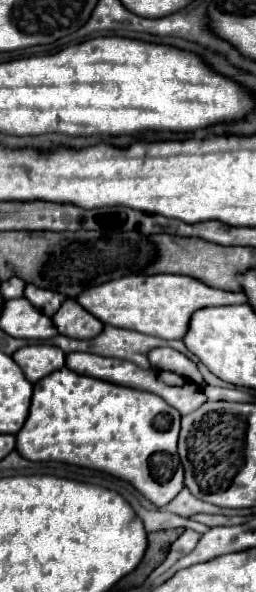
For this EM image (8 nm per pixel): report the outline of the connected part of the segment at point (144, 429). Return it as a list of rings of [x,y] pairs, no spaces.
[[[61,368],[59,372],[53,372],[34,384],[29,416],[25,420],[23,430],[17,434],[17,452],[23,458],[33,460],[33,462],[55,460],[55,462],[77,464],[83,468],[93,468],[93,470],[113,474],[117,478],[131,482],[153,504],[165,506],[181,492],[183,476],[173,474],[171,480],[161,484],[151,476],[147,460],[151,454],[155,454],[155,450],[177,454],[179,418],[181,418],[181,414],[155,394],[149,394],[149,392],[145,394],[143,390],[111,384],[105,380],[93,380],[91,376],[81,376],[81,374],[71,372],[69,368]]]

